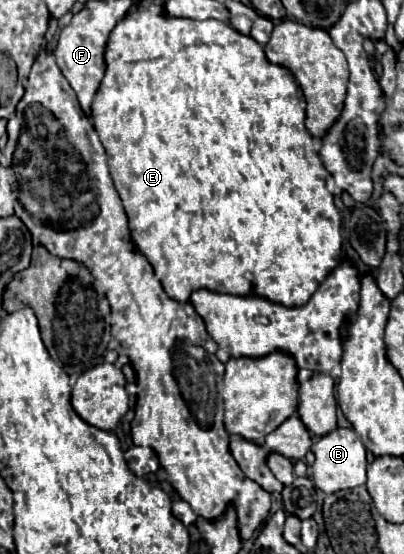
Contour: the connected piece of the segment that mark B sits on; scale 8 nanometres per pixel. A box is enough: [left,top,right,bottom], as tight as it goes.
[313,428,367,494]

